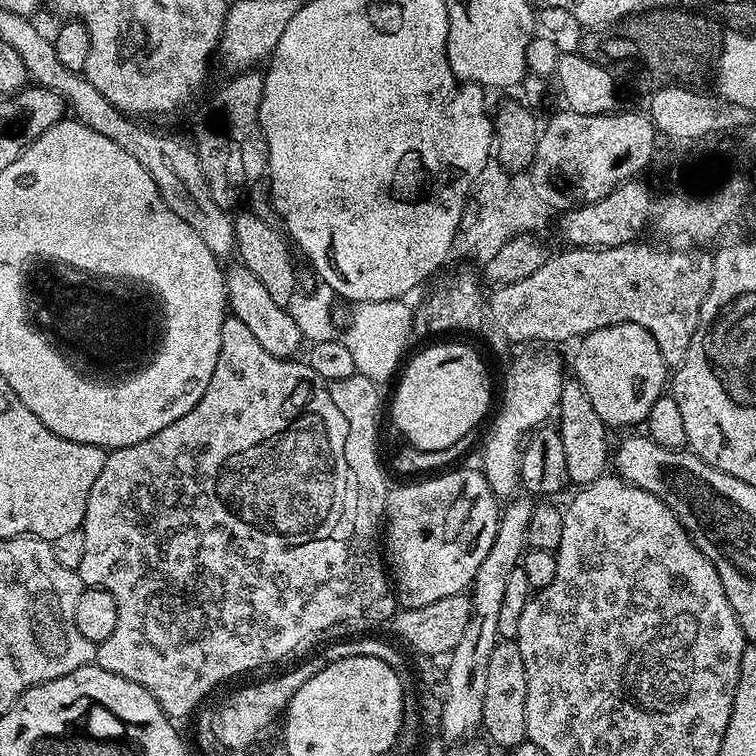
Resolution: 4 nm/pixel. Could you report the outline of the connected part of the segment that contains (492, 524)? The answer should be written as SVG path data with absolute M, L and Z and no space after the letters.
M459 468L404 482L402 486L395 485L384 500L384 557L401 609L417 609L467 591L487 551L493 546L499 524L498 498L481 469Z

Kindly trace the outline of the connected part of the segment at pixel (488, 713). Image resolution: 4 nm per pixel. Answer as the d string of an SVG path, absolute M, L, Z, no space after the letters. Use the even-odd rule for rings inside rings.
M500 640L490 654L487 663L486 694L483 695L482 732L501 750L516 748L528 740L526 730L526 661L515 640Z

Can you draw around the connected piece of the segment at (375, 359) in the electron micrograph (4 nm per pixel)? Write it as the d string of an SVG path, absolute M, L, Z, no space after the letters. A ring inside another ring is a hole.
M403 299L362 302L351 309L347 325L343 329L345 332L342 333L342 339L350 350L351 356L354 357L354 366L359 375L377 382L388 379L391 381L397 375L398 369L405 359L404 347L414 340L413 309L407 308L404 303Z

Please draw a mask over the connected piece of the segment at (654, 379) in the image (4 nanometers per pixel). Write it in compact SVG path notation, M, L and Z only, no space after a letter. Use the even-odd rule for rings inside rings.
M615 324L594 330L579 344L574 378L582 390L586 390L586 398L590 398L598 418L613 429L624 428L627 424L643 425L650 414L650 406L665 395L670 380L670 368L662 358L662 350L658 350L658 342L654 342L642 326Z

